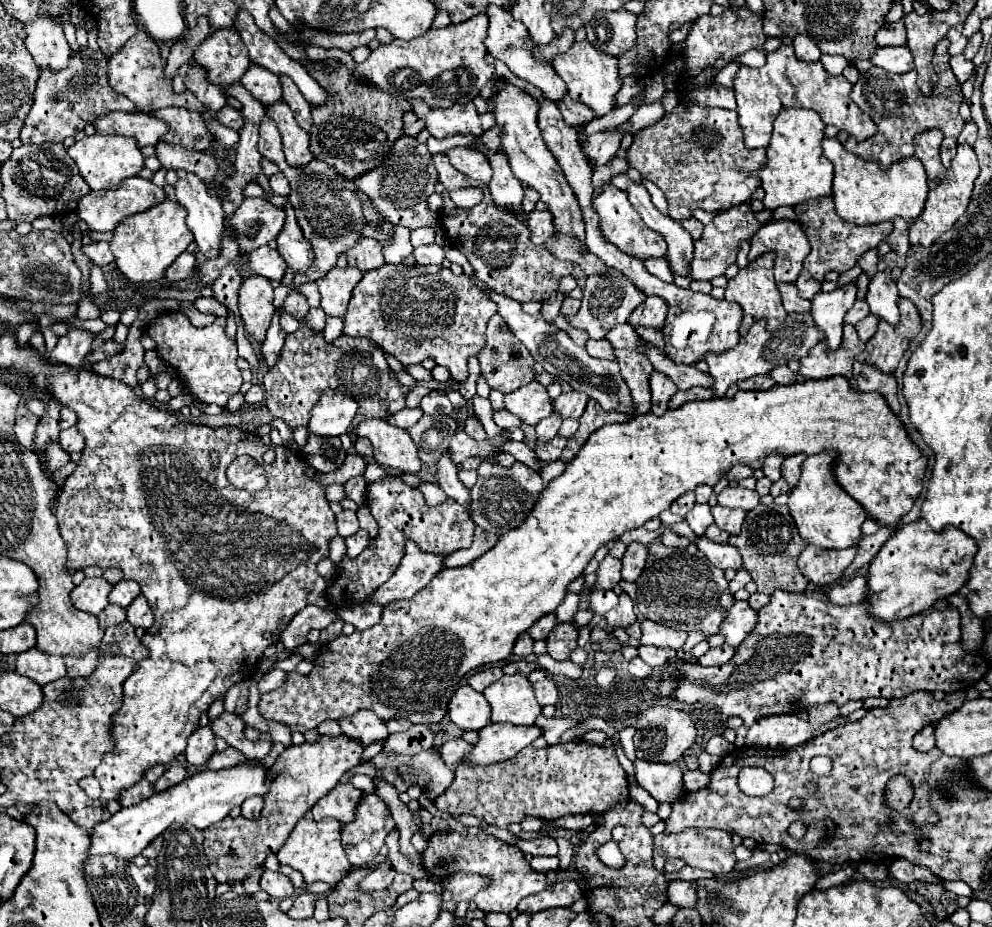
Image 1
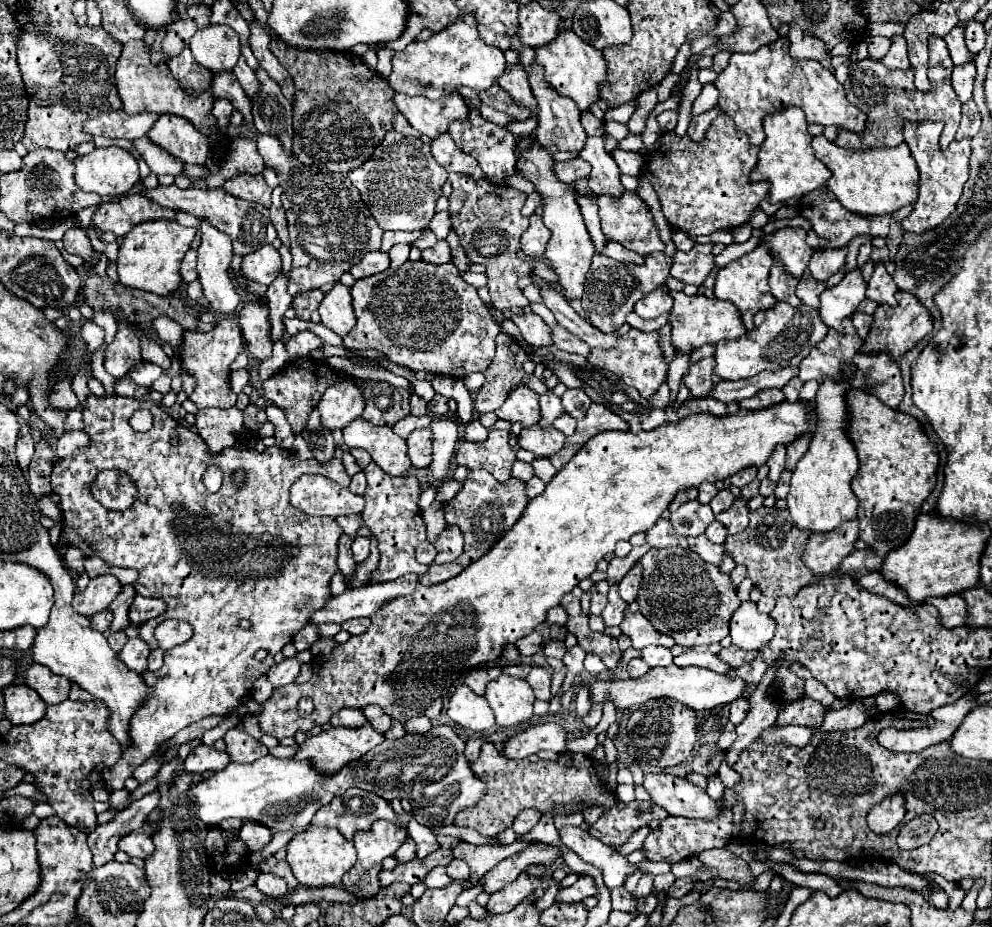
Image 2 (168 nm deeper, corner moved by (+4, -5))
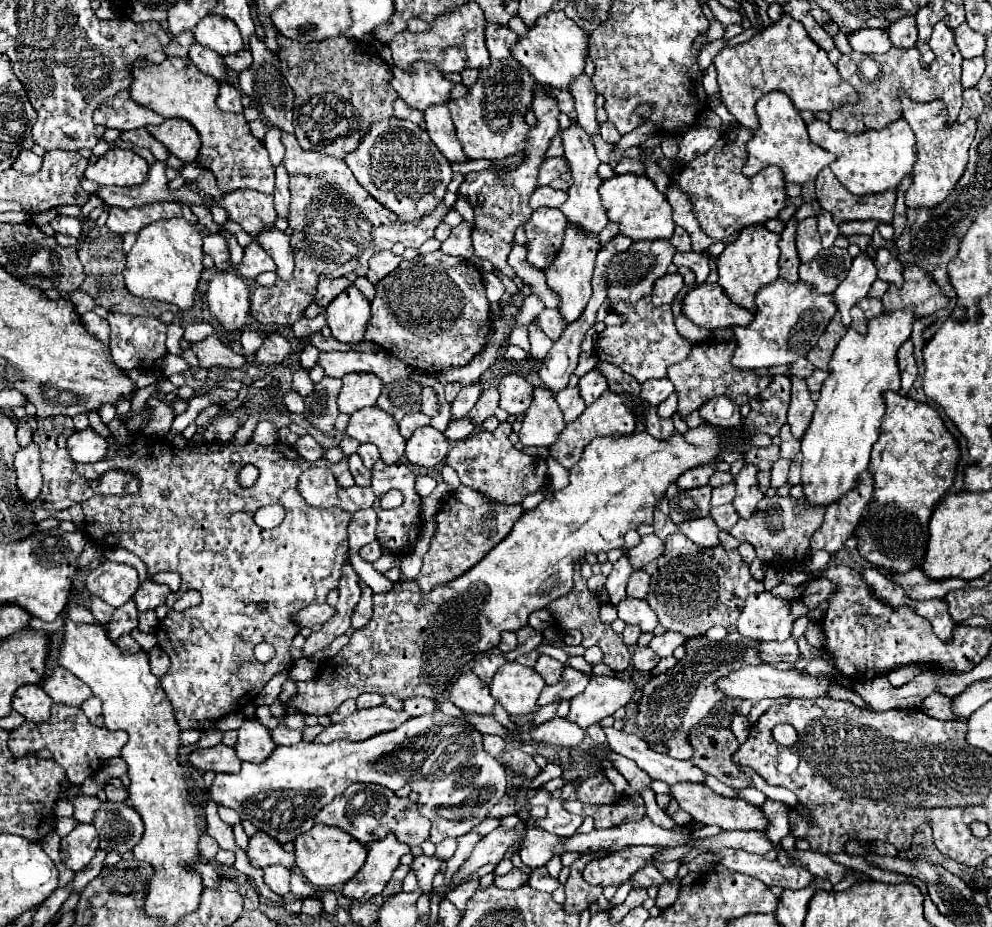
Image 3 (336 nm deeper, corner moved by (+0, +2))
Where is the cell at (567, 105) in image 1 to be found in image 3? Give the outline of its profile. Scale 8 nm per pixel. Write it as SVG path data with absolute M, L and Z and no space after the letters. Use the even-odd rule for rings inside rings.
M607 121L607 123L603 123L601 125L601 137L603 137L603 141L607 141L607 143L617 143L619 139L621 139L621 135L619 135L619 131Z

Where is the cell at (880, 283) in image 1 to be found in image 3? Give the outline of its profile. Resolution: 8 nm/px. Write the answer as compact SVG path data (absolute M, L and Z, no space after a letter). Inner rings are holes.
M879 249L877 257L875 257L875 267L879 271L879 279L887 281L887 283L895 283L897 287L903 285L903 265L899 263L899 259L891 257L891 253L887 249Z

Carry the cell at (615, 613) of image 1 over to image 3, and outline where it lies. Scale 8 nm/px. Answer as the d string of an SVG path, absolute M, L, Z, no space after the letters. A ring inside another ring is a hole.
M623 555L619 561L613 563L613 571L609 573L607 577L607 591L609 591L609 597L611 597L611 603L617 605L619 601L623 601L627 595L625 595L625 587L627 587L627 581L633 573L633 567L629 565L629 557Z

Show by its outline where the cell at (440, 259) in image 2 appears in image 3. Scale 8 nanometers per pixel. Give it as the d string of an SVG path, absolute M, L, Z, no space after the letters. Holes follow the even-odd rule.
M463 221L461 225L453 227L449 239L441 245L441 251L447 253L447 255L457 255L457 257L463 257L467 261L471 261L473 265L479 265L483 267L485 265L485 271L489 271L493 265L487 263L485 259L477 257L475 251L473 251L473 245L471 245L471 233L473 233L473 223L467 223Z

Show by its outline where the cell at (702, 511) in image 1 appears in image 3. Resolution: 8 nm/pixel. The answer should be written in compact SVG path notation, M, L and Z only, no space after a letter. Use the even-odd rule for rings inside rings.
M709 485L689 489L689 491L679 491L671 499L671 519L673 519L673 523L679 525L683 521L709 515L709 509L711 509L709 499L711 499L711 487Z

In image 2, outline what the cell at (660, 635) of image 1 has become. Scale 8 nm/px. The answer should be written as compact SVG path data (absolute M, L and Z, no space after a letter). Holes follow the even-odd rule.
M635 601L627 606L625 620L621 622L619 628L633 640L633 648L639 648L639 650L649 644L661 644L665 648L675 646L675 640L671 636L665 636L651 626L651 622L641 614Z

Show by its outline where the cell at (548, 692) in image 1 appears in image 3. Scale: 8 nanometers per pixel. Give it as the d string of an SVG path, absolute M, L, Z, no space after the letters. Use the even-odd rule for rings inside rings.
M539 655L537 663L535 663L535 671L545 679L547 685L555 685L561 679L563 669L565 669L565 665L561 661L551 659L547 655Z

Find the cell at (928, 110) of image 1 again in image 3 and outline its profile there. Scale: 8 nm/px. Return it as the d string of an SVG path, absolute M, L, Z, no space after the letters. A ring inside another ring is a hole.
M937 23L933 29L933 35L929 39L929 47L933 49L935 59L929 67L921 67L919 63L919 53L917 47L913 49L899 49L899 47L891 47L889 53L885 55L865 55L865 53L847 53L841 55L837 69L841 79L849 81L859 99L857 103L849 103L849 105L841 105L841 109L835 109L831 113L831 121L829 125L833 129L845 129L849 133L861 133L867 129L883 129L887 127L891 121L901 117L901 101L899 101L899 91L905 91L913 101L933 101L933 99L943 99L943 103L947 105L949 111L949 121L955 121L961 109L961 51L957 49L955 37L953 37L953 29L949 29L947 25Z

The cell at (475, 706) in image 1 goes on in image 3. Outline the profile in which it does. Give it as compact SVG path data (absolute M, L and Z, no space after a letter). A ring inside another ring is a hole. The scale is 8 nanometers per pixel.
M463 673L451 687L451 701L463 711L475 711L481 715L491 715L495 699L489 685L481 681L475 673Z

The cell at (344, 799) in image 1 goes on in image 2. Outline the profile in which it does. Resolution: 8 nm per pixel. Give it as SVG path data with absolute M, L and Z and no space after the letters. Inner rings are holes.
M349 788L341 796L335 796L325 808L319 808L313 816L313 826L335 826L347 840L353 838L357 830L369 830L373 820L393 820L395 824L407 826L413 818L411 814L395 816L393 808L387 800L373 792L365 792L361 788Z

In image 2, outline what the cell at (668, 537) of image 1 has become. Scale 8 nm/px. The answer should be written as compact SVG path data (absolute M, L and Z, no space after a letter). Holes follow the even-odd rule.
M659 518L657 524L647 532L647 542L653 548L669 548L669 546L687 546L683 536L677 536L677 532L673 532L673 526L669 524L669 520Z

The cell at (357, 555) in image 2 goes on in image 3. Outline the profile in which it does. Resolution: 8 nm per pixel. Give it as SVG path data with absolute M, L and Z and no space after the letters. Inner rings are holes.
M373 541L373 543L369 543L369 545L365 545L365 547L361 547L361 551L359 551L359 555L365 559L365 561L369 561L369 563L373 563L373 561L377 561L379 557L381 557L381 545L377 543L377 541Z

